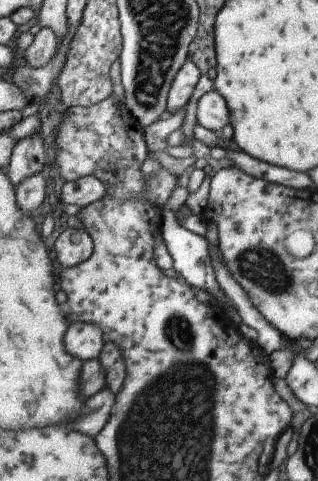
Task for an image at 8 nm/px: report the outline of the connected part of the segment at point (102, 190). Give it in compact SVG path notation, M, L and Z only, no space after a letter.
M85 176L62 187L60 202L86 208L107 197L107 186L96 177Z

